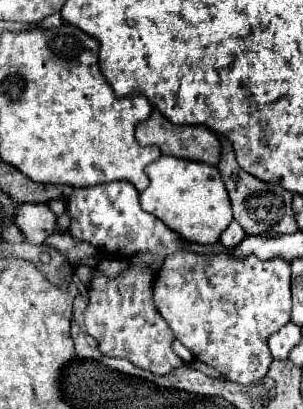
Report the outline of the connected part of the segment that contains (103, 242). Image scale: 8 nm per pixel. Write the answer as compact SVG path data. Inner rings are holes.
M113 181L97 187L73 189L71 199L67 201L67 211L71 211L71 235L79 241L87 241L97 249L103 249L107 255L127 253L151 253L167 257L173 251L185 249L185 241L177 237L177 233L167 231L167 227L153 215L141 209L139 191L129 181ZM71 201L71 205L69 205Z

